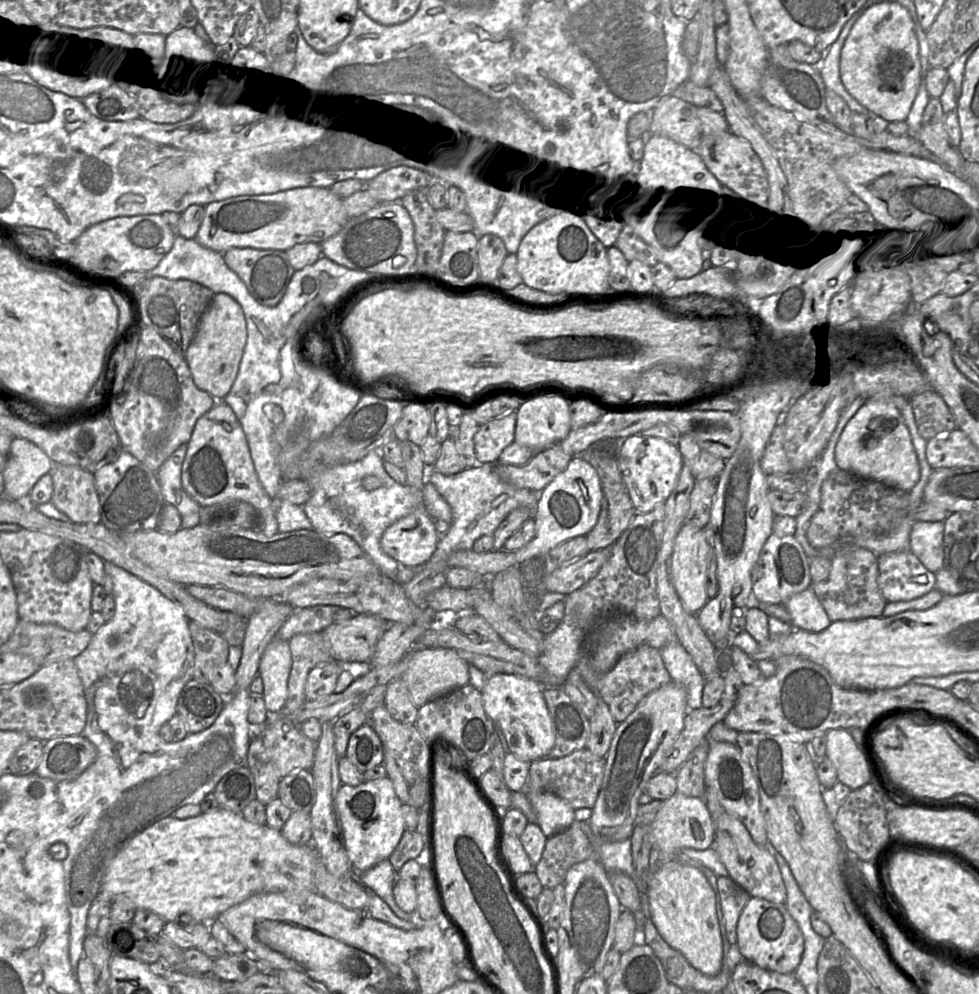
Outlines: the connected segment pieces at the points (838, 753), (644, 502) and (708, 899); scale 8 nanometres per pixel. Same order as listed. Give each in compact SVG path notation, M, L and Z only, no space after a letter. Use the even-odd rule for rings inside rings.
M836 728L825 733L826 756L833 763L838 781L851 790L871 782L866 753L847 729Z
M636 434L619 442L619 464L637 513L647 513L652 511L658 504L664 504L674 490L683 467L683 458L678 446L659 437Z
M672 859L652 874L647 887L649 917L661 937L698 971L716 976L722 970L723 943L716 913L716 897L704 874Z

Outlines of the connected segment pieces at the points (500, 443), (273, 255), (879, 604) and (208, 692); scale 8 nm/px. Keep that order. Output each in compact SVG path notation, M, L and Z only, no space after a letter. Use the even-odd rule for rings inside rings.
M517 413L506 414L479 427L474 436L478 464L495 464L503 450L515 440Z
M231 248L223 253L226 265L245 283L250 294L264 306L276 306L283 298L295 272L286 251Z
M855 544L837 551L831 559L828 578L822 582L812 582L810 588L821 602L831 622L881 617L887 604L879 586L877 556Z
M191 679L180 693L177 714L184 720L189 733L209 728L224 707L226 697L215 691L210 683Z

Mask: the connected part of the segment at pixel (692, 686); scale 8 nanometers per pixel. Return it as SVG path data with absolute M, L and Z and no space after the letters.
M675 640L664 646L661 654L672 681L683 686L687 692L688 710L702 708L705 679L687 650Z

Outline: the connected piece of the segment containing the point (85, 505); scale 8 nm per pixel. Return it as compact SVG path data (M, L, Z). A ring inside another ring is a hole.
M54 464L51 502L74 524L101 522L94 474L72 465Z

